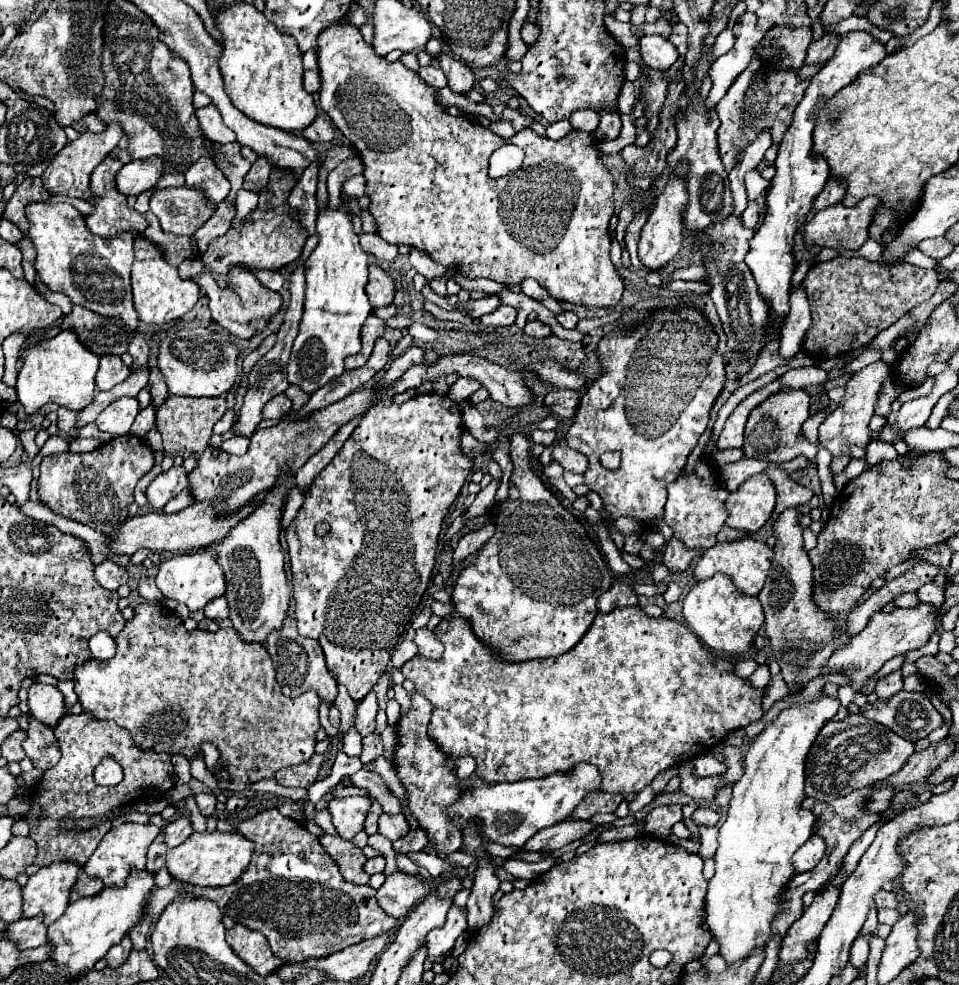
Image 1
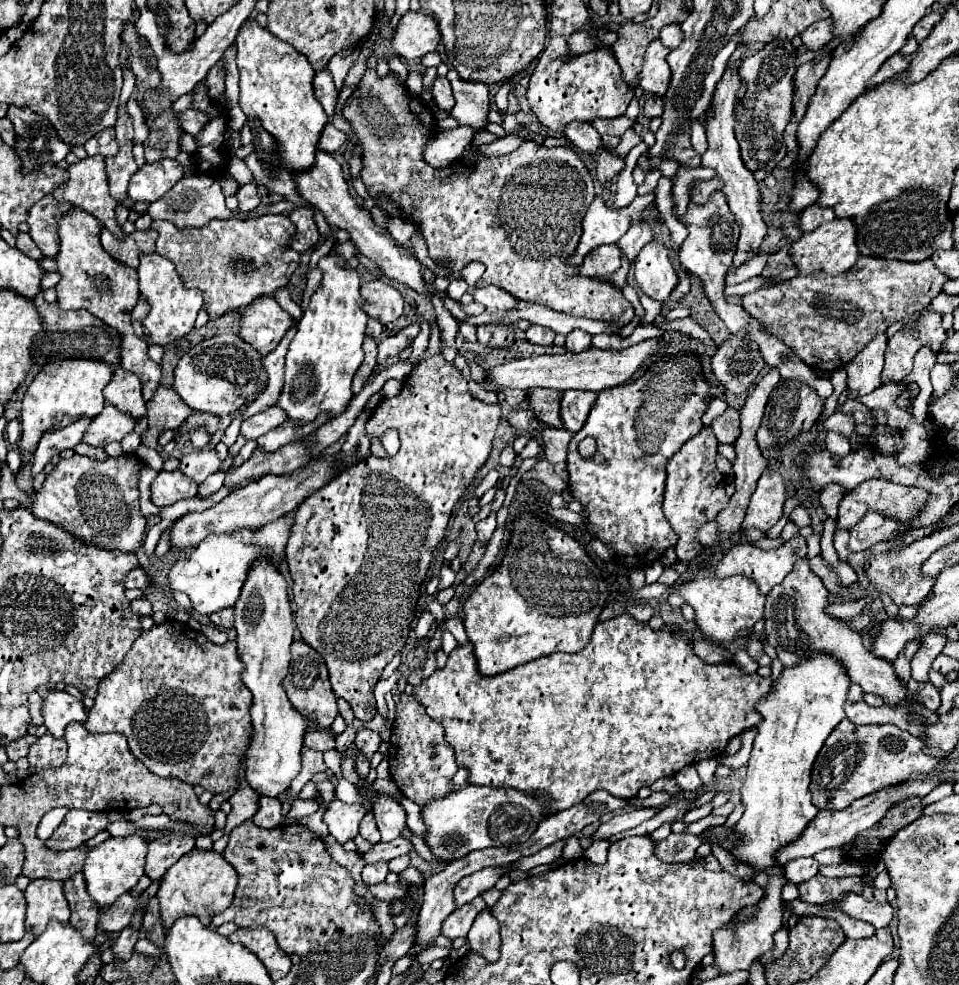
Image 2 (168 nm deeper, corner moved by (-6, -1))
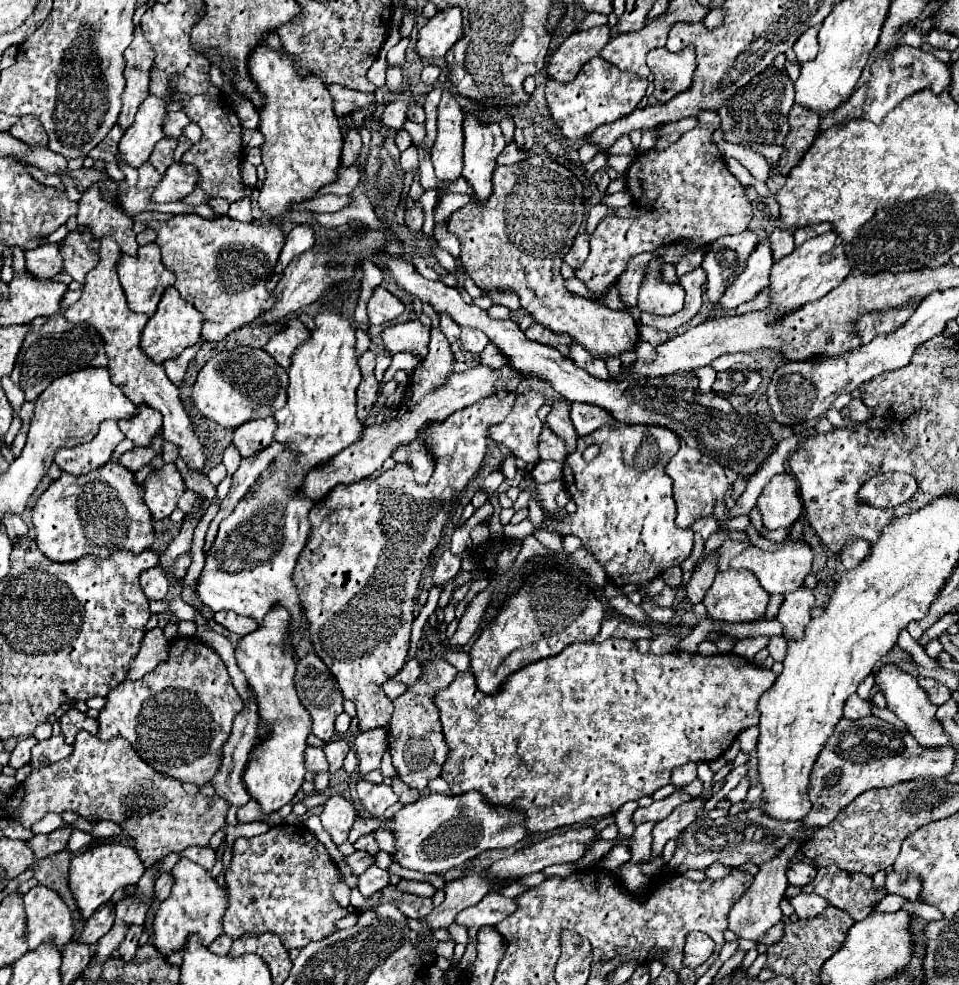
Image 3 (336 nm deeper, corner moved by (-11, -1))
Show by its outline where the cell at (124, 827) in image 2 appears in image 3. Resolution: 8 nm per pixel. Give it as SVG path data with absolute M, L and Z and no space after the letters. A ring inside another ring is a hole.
M74 829L74 831L72 831L72 835L70 835L70 841L68 841L68 851L76 853L76 851L80 851L82 847L90 845L90 843L92 843L92 839L94 839L94 837L92 837L90 833L80 831L80 829Z

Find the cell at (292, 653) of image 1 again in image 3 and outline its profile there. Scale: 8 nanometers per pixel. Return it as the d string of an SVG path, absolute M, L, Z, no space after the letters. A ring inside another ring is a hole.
M308 653L304 657L298 659L296 663L296 691L298 691L298 697L300 697L300 703L306 707L306 711L310 713L312 717L312 733L316 737L320 737L322 741L330 741L332 735L334 735L334 719L344 711L342 709L342 691L334 679L334 675L330 673L330 669L322 663L322 659L314 653Z

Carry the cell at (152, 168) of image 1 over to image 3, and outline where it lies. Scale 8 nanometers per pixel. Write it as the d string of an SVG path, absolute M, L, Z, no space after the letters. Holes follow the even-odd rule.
M172 163L162 175L160 183L154 187L152 199L154 203L170 203L184 199L196 185L198 171L194 165Z

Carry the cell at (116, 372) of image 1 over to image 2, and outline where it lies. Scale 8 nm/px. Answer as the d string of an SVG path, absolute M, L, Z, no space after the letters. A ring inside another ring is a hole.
M115 367L111 383L105 387L105 399L121 413L129 413L133 419L143 419L147 415L145 401L141 397L141 381L137 375L121 371L121 367Z

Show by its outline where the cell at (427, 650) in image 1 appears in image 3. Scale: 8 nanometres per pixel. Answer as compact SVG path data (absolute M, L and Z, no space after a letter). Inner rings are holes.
M438 659L432 661L426 669L424 679L418 679L410 689L394 699L394 715L390 719L390 731L388 731L388 747L392 753L394 769L398 777L410 787L420 793L426 793L428 781L436 779L442 773L444 759L448 759L448 747L442 735L442 725L438 721L438 709L432 701L436 689L448 687L452 679L456 677L458 669L452 667L450 663Z

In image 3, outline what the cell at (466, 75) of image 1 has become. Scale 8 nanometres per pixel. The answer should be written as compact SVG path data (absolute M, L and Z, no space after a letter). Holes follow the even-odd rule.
M466 113L464 119L464 169L462 175L476 191L476 201L490 197L490 179L494 159L506 147L506 139L498 123L482 123L476 113Z

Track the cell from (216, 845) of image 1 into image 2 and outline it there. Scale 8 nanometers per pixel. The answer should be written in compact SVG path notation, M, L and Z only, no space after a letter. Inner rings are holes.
M193 849L185 853L175 865L167 869L157 891L157 897L161 901L159 913L161 913L163 929L169 931L175 919L187 915L199 917L199 921L205 927L209 927L213 915L225 911L231 905L235 883L237 883L237 873L233 871L233 867L229 867L229 863L225 863L225 859L219 853L201 851L201 849Z

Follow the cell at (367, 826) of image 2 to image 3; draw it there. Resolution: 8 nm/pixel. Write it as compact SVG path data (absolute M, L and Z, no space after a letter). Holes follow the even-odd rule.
M366 833L366 835L362 835L362 837L354 843L354 847L356 847L356 849L364 849L364 851L368 851L370 855L376 855L376 853L380 851L374 833Z

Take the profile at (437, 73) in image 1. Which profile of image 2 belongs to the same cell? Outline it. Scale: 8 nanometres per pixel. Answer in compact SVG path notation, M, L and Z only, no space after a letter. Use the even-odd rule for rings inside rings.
M437 77L435 83L433 83L433 99L437 103L437 107L441 111L451 111L453 105L455 105L455 99L453 99L453 93L451 93L451 85L447 81L447 77Z

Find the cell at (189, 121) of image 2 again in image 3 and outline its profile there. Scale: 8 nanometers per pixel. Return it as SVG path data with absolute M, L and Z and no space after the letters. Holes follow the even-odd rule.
M184 111L168 113L166 121L164 121L164 133L166 133L166 137L178 137L188 123L190 123L190 117Z

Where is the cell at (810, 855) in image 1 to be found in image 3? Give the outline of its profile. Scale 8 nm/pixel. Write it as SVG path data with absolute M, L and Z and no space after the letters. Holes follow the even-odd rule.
M800 861L800 863L794 863L790 869L788 869L788 881L790 885L798 885L798 887L804 887L806 883L810 883L812 879L816 877L816 867Z

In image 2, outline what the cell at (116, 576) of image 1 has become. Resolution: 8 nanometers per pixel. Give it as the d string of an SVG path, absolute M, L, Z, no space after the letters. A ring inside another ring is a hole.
M137 567L137 569L133 569L127 577L125 577L125 587L127 589L147 589L149 587L149 575L141 569L141 567Z

